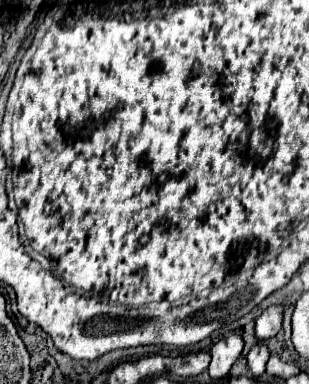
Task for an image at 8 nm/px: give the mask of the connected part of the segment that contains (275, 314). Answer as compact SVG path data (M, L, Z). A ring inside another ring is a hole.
M268 306L256 320L256 338L274 338L282 328L282 306Z

